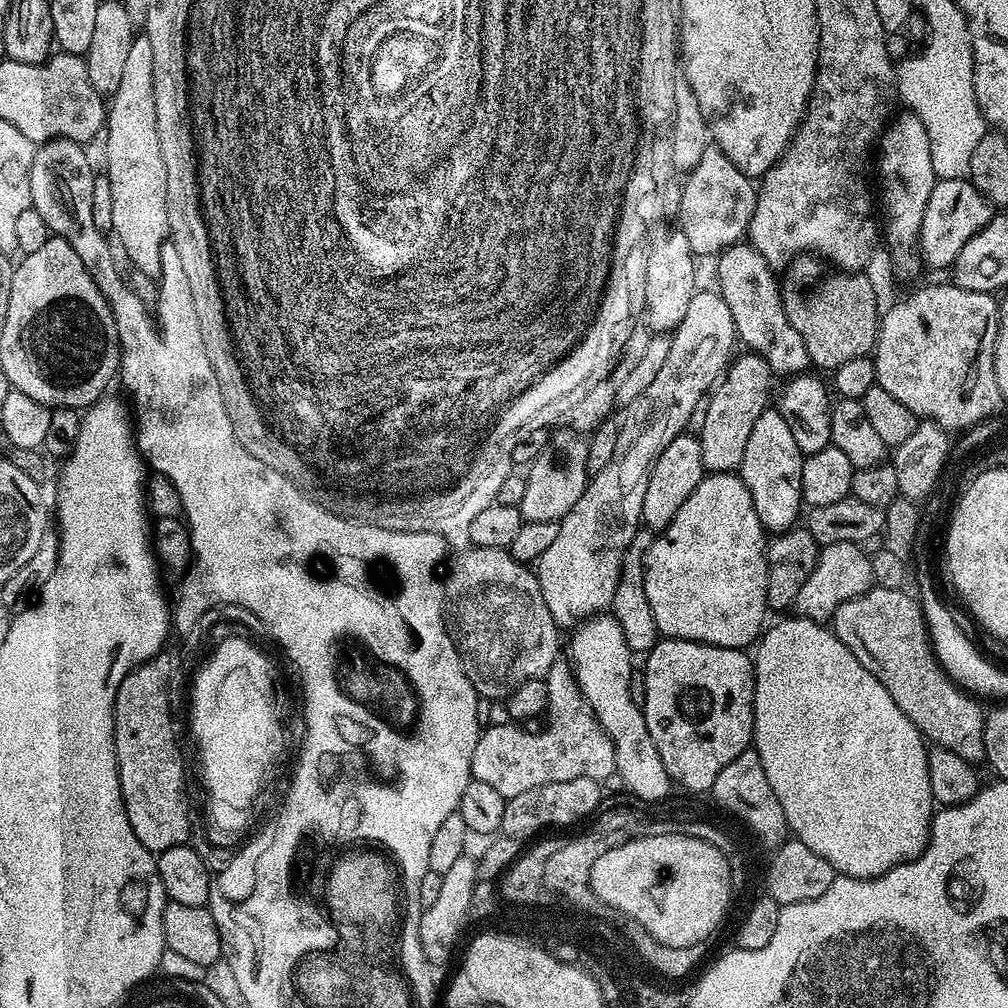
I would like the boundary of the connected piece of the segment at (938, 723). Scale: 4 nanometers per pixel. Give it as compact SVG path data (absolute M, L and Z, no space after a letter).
M873 586L858 598L842 602L842 606L838 606L831 618L830 627L838 639L852 651L854 658L858 658L858 662L862 662L862 666L866 666L866 670L870 670L870 674L874 674L874 678L878 678L878 682L882 682L882 686L890 690L890 698L894 698L898 710L902 710L902 714L906 714L906 718L914 722L925 741L938 748L954 750L954 754L966 758L972 765L979 765L986 754L985 709L980 709L981 701L952 680L946 669L940 665L929 640L927 623L919 599L915 595L907 596L906 593L907 591L898 588Z

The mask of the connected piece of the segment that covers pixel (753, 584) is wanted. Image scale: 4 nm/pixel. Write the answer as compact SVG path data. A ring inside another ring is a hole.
M714 472L705 475L704 479L698 482L694 494L690 494L690 498L686 498L686 502L682 502L678 514L674 514L672 521L653 539L652 545L648 548L644 559L644 585L646 586L646 602L650 602L650 610L654 610L656 630L661 637L673 640L697 640L701 646L713 648L744 650L747 649L748 643L751 645L761 635L762 629L765 627L764 612L769 611L766 529L764 523L758 518L758 510L754 510L754 498L750 498L750 490L746 490L744 481L736 472Z

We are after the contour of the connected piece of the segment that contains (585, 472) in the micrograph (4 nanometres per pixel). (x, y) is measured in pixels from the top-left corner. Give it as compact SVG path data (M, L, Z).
M571 428L551 433L547 446L535 457L525 475L526 491L518 506L525 523L559 523L578 502L590 476L588 446L589 441Z

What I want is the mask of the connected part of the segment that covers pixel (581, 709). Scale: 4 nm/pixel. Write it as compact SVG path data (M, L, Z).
M558 658L550 666L546 677L546 698L548 699L548 707L546 709L546 721L548 725L545 726L541 732L523 732L523 727L508 726L512 728L488 728L485 727L481 731L478 738L478 746L474 746L474 758L472 759L472 779L486 782L486 786L491 786L494 790L498 790L498 794L502 794L506 798L509 796L517 796L518 794L526 794L526 790L534 790L538 786L546 786L554 782L570 782L574 778L590 778L591 780L598 780L607 782L608 779L613 779L616 776L616 754L614 746L610 742L610 738L606 733L600 729L600 723L596 720L596 715L592 713L592 707L588 704L588 699L582 694L582 690L576 681L575 671L567 659Z

